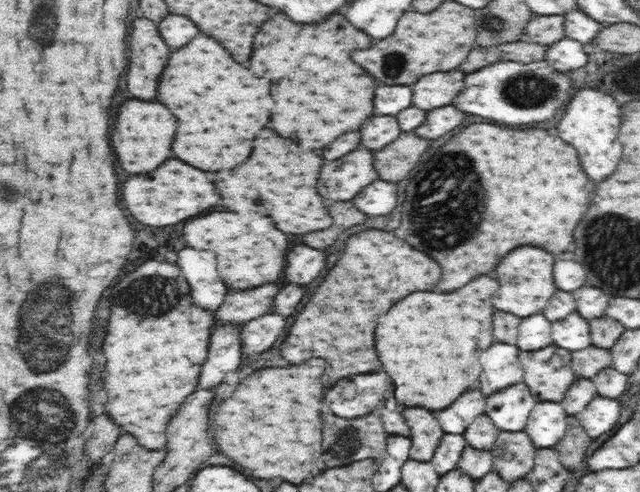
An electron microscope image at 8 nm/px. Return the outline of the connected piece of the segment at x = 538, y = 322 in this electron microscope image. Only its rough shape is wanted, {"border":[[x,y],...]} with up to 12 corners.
{"border":[[542,312],[520,318],[516,345],[534,351],[553,345]]}

